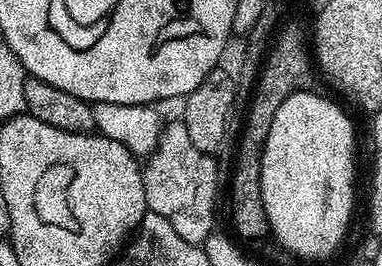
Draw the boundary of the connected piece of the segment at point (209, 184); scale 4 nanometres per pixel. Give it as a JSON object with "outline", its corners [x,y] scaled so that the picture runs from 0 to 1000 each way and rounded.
{"outline":[[[458,451],[432,470],[387,624],[374,628],[385,786],[440,823],[495,917],[531,921],[565,857],[571,632],[558,602],[547,575],[513,560],[484,466]]]}

